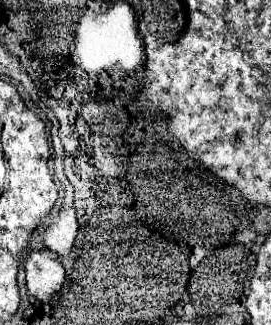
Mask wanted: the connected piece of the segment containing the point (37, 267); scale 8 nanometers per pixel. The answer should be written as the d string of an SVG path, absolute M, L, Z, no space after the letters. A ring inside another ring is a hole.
M33 249L25 261L27 289L39 301L49 301L65 281L65 269L49 251Z

